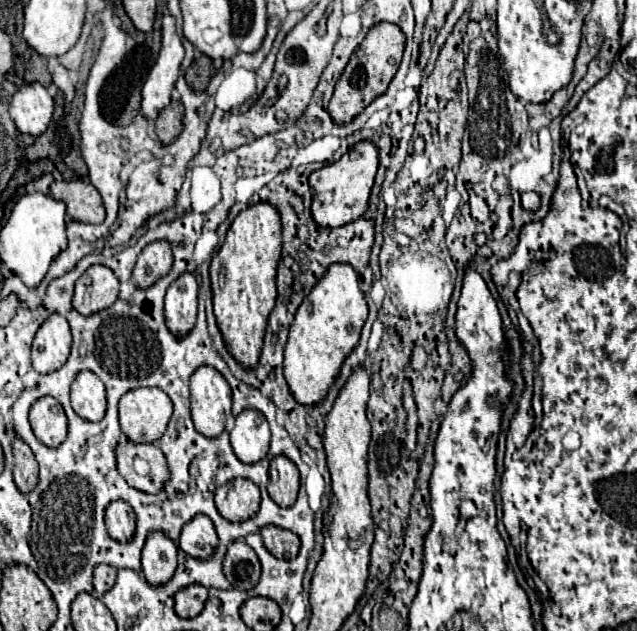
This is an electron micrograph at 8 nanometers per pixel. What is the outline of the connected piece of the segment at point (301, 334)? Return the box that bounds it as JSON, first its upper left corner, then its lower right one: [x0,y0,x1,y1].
[284,264,368,406]

